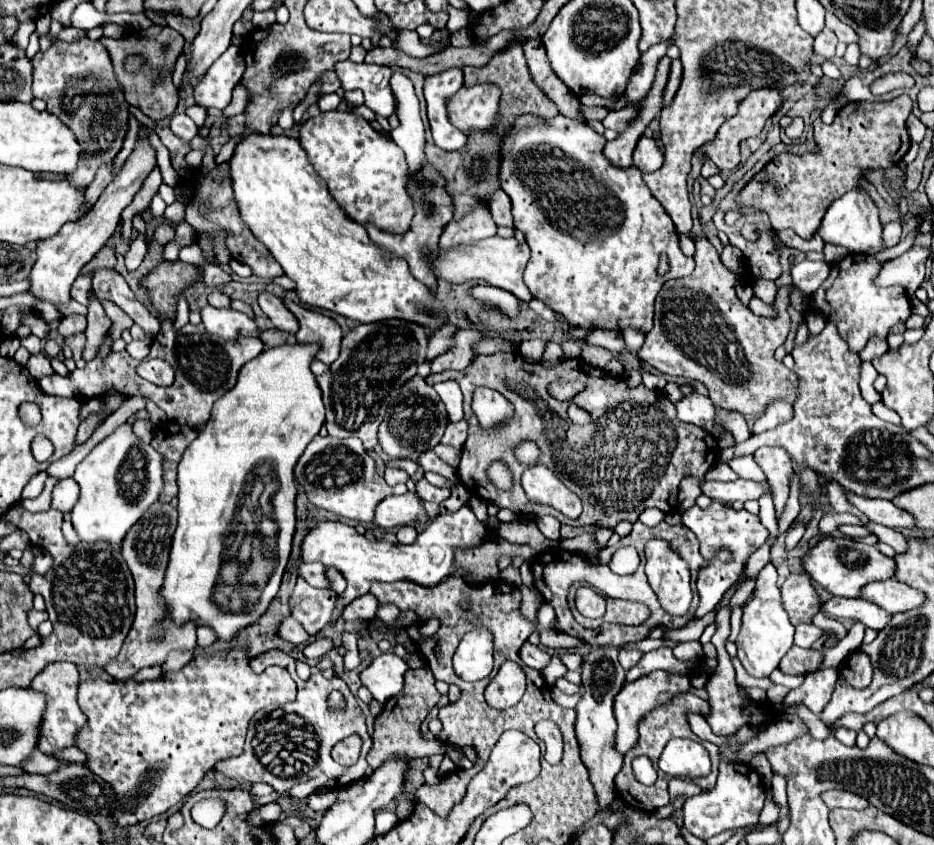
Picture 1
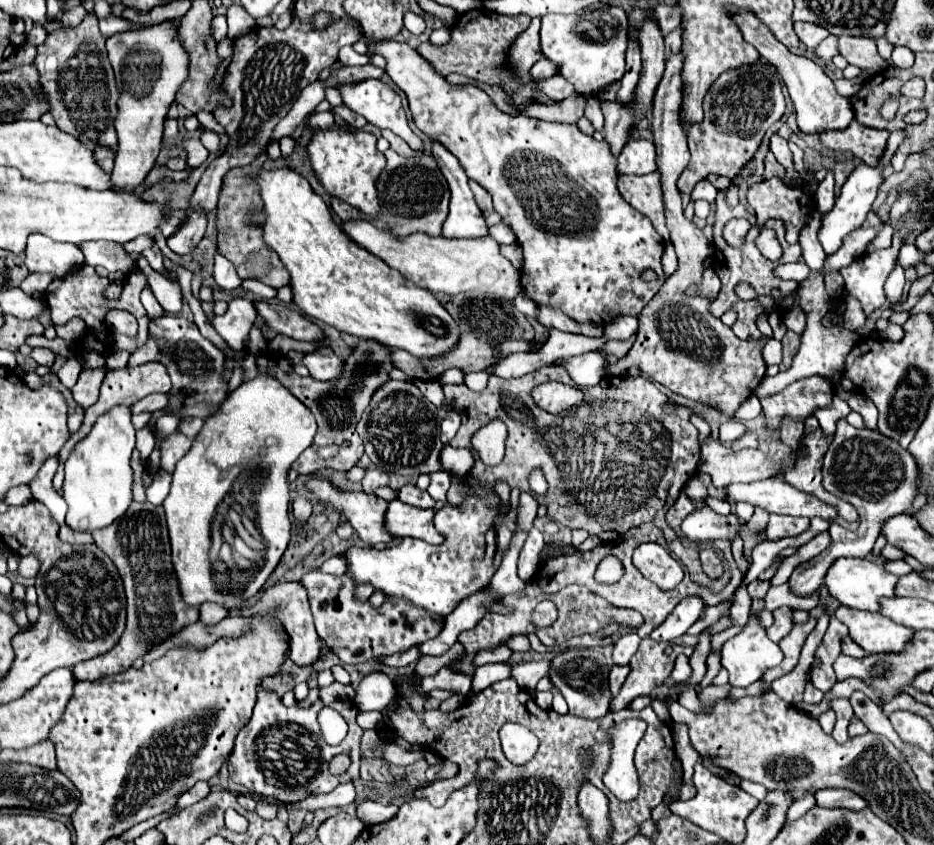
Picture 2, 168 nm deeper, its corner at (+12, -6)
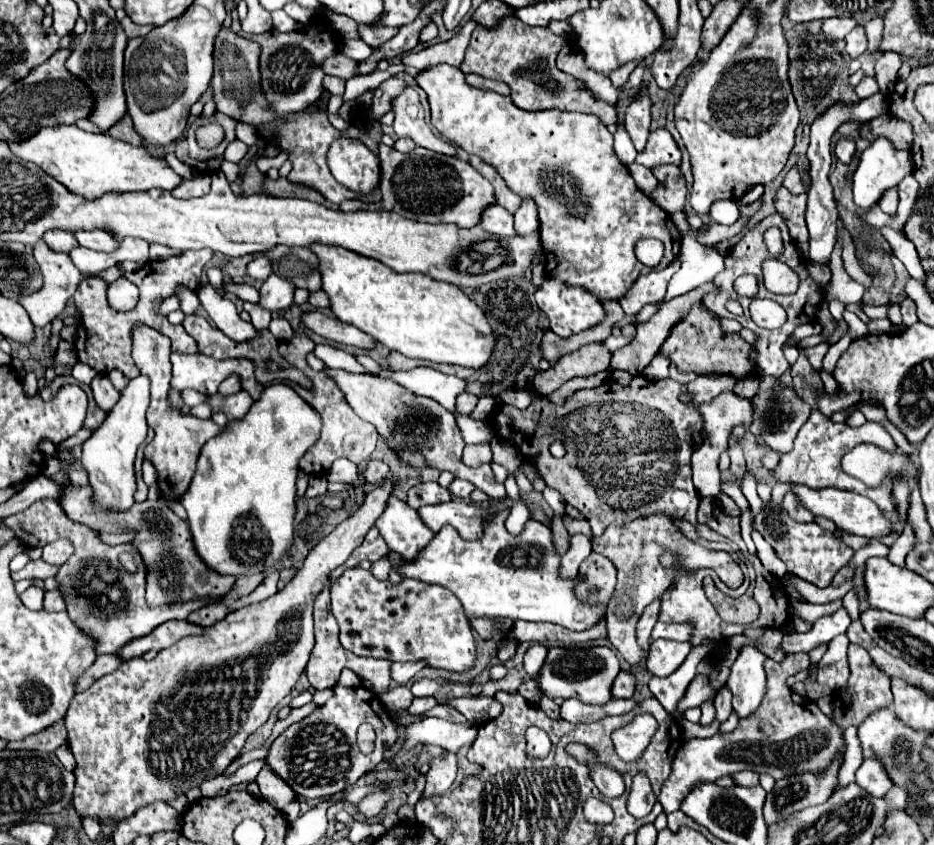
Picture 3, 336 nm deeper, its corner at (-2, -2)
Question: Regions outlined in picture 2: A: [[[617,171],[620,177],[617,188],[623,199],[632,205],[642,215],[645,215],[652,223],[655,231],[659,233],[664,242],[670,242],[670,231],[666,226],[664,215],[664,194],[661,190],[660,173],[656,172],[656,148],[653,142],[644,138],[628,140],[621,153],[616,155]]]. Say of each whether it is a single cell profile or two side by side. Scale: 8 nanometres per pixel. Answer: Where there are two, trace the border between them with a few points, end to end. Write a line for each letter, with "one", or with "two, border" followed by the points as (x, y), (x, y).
A: two, border (655, 172), (637, 174), (620, 175)

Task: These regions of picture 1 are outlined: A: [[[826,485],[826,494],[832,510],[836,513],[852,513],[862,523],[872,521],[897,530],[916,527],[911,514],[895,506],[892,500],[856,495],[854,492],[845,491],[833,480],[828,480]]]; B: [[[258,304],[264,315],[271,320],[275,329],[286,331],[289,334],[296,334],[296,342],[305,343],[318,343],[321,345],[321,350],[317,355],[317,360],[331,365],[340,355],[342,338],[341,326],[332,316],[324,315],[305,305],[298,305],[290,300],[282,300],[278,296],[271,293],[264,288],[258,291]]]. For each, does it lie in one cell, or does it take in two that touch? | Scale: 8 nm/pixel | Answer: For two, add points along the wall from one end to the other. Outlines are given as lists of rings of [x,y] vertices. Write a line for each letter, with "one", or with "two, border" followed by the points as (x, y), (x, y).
A: two, border (845, 491), (845, 497), (869, 520)
B: two, border (283, 300), (282, 302), (291, 311), (298, 323), (296, 334)

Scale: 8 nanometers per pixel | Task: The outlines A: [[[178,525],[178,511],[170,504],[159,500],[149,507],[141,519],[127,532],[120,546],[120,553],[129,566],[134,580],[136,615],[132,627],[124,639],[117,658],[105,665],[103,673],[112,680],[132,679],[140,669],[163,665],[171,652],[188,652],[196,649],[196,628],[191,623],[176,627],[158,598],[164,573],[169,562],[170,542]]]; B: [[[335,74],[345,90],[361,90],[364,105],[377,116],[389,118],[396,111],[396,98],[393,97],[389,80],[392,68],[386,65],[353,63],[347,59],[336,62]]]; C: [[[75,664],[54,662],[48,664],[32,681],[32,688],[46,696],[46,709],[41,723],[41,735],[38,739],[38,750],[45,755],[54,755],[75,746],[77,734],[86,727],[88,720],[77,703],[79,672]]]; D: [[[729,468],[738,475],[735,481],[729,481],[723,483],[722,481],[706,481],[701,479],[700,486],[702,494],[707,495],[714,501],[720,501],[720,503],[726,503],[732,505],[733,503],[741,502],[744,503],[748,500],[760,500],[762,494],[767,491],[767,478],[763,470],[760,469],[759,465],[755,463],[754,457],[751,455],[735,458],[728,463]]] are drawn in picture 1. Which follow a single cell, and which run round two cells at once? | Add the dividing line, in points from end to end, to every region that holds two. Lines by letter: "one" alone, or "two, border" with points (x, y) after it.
A: one
B: one
C: one
D: two, border (738, 478), (743, 477), (766, 484)

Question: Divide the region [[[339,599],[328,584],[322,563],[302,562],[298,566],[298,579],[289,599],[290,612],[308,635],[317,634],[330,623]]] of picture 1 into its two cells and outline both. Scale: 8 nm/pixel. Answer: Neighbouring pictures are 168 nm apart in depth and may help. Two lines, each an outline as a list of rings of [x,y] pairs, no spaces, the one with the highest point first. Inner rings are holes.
[[[302,562],[298,566],[298,577],[305,579],[312,587],[330,588],[326,576],[326,567],[322,563]]]
[[[298,577],[289,599],[290,612],[308,635],[315,635],[330,623],[339,599],[333,589],[312,587]]]

